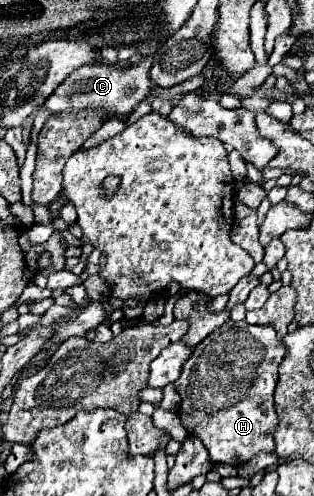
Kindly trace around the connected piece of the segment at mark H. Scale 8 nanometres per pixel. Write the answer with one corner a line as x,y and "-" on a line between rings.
226,321
214,333
194,347
194,353
182,365
180,377
174,381
176,391
182,397
178,417
186,425
188,435
198,437
216,465
242,465
260,453
274,451
274,431
278,427
278,415
274,409
274,389
278,381
278,365
286,351
272,327
250,325
246,321

